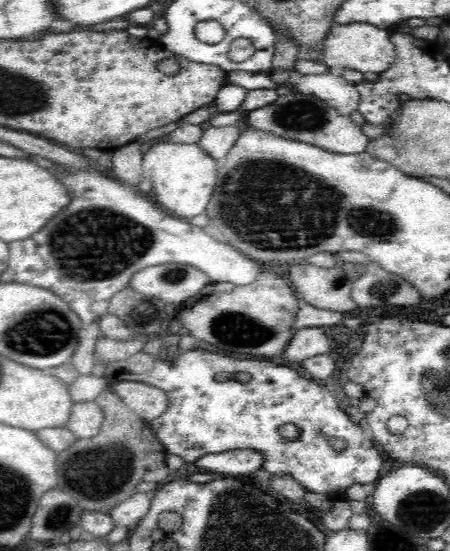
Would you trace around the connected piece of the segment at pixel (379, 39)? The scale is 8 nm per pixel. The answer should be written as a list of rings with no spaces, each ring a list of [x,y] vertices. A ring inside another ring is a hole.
[[[369,24],[333,25],[322,39],[321,51],[323,63],[334,72],[355,69],[363,74],[371,72],[379,75],[387,71],[395,61],[395,48],[389,31]]]

